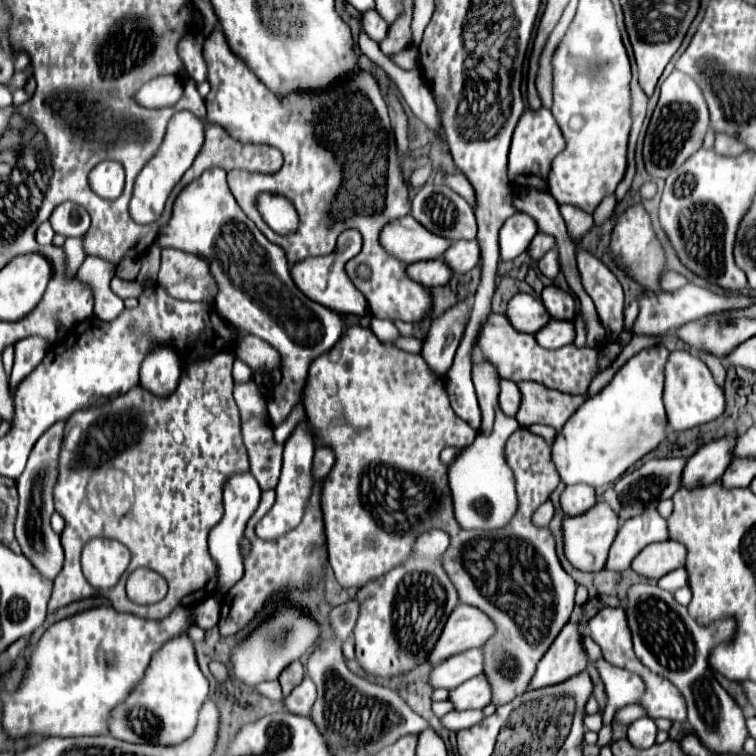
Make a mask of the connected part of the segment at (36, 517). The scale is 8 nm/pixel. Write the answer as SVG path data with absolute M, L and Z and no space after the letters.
M64 421L54 423L34 445L28 465L18 477L18 517L16 517L16 541L22 547L22 553L32 561L32 565L44 575L54 579L64 563L64 551L60 547L60 535L52 531L50 517L54 513L54 487L58 481L58 463L60 463L60 449L64 439Z

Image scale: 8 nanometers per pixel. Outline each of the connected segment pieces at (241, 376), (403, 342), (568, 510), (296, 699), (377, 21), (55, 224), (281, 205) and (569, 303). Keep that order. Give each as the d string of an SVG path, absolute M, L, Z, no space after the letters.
M236 359L234 361L234 381L246 381L250 377L252 377L252 369L242 359Z
M398 337L392 345L402 351L408 351L408 353L418 353L418 349L422 349L422 341L418 341L414 337Z
M590 485L566 487L560 497L560 503L562 503L562 511L568 517L578 517L596 505L596 491Z
M304 677L302 685L298 685L298 689L290 693L290 697L284 697L286 709L296 715L310 715L314 701L316 701L316 685L310 681L310 677Z
M376 11L364 13L362 25L364 25L364 31L368 33L368 37L370 37L370 39L374 39L376 43L384 41L384 39L386 39L386 35L388 35L388 25L386 25L386 21L382 21L382 17L378 17L378 13L376 13Z
M68 201L54 209L50 223L52 223L52 229L64 237L80 237L80 235L86 235L90 227L90 215L80 205L74 205Z
M262 193L258 197L258 209L264 217L264 221L276 231L276 233L292 233L298 227L298 213L286 197L274 197L268 193Z
M548 285L542 291L542 303L554 319L572 321L576 317L576 301L568 291L558 289L556 285Z

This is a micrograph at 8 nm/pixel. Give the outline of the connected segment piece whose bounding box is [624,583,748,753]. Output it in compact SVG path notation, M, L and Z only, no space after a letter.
M636 583L626 593L626 619L634 639L636 657L654 673L672 681L686 699L688 723L700 741L716 753L740 753L744 739L748 737L744 715L734 699L722 689L710 671L708 657L720 643L730 641L736 635L736 621L732 617L718 619L710 625L698 625L686 607L676 603L670 591L650 583Z

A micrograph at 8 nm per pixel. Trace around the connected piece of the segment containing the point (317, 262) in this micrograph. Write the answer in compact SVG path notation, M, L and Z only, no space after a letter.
M347 229L338 237L337 245L333 253L322 255L322 257L310 257L306 261L302 261L302 265L294 265L292 277L294 283L298 285L298 289L302 289L302 293L306 293L312 301L318 301L338 313L352 313L352 315L368 315L370 313L370 305L366 301L366 297L362 297L362 293L356 289L356 285L350 281L350 277L346 275L346 258L354 256L354 252L360 252L362 248L362 236L356 229Z

